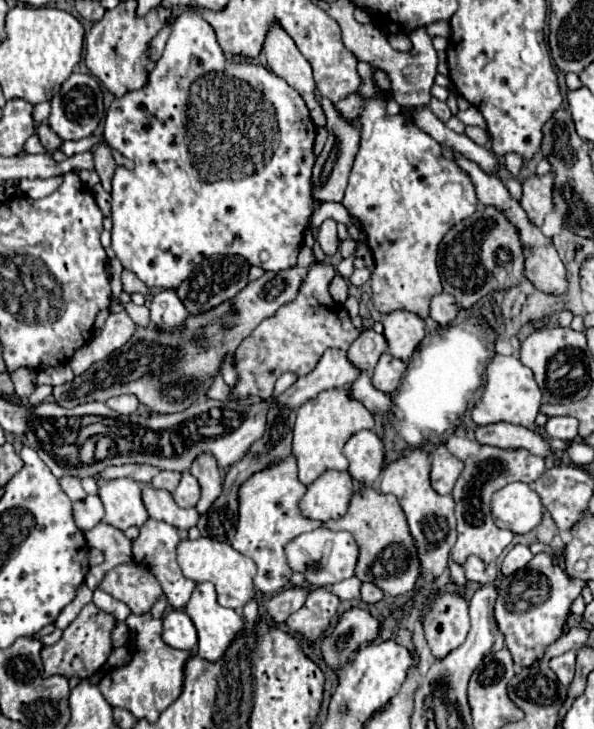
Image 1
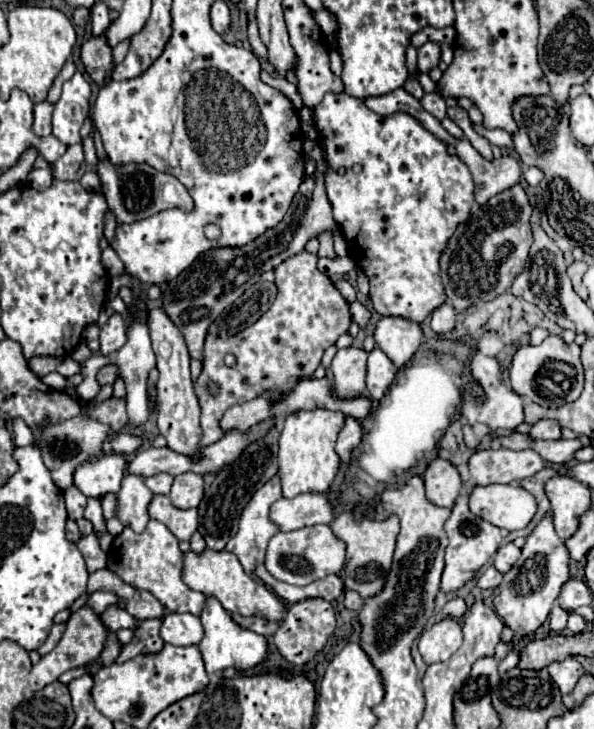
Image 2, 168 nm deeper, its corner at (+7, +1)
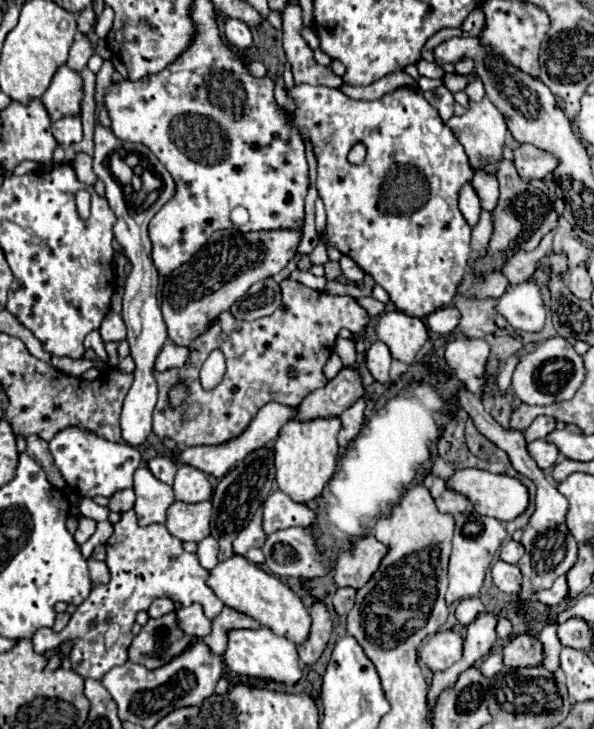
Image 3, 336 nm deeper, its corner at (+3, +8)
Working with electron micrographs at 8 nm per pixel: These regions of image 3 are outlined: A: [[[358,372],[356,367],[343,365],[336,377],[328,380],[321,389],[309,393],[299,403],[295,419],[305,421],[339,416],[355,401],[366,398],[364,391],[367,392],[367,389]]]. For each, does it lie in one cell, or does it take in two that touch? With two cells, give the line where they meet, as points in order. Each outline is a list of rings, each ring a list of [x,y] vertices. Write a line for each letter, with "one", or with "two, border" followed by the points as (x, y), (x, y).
A: one

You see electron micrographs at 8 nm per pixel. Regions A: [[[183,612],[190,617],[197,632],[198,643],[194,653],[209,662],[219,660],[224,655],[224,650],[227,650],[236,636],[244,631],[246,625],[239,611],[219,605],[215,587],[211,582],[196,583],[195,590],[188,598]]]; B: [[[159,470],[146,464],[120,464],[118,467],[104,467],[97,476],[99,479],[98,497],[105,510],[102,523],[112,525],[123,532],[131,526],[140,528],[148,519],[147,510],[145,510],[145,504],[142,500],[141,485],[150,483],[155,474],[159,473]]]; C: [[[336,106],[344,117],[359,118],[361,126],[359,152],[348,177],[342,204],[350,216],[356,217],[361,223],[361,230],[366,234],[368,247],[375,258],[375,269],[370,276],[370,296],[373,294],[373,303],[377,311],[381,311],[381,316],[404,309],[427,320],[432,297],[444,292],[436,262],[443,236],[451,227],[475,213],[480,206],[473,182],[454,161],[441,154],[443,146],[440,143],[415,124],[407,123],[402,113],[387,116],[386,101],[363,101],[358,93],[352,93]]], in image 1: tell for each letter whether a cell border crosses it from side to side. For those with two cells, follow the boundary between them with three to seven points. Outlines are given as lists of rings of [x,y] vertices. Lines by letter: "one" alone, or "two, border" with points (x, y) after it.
A: one
B: two, border (99, 481), (128, 477), (140, 485)
C: one

